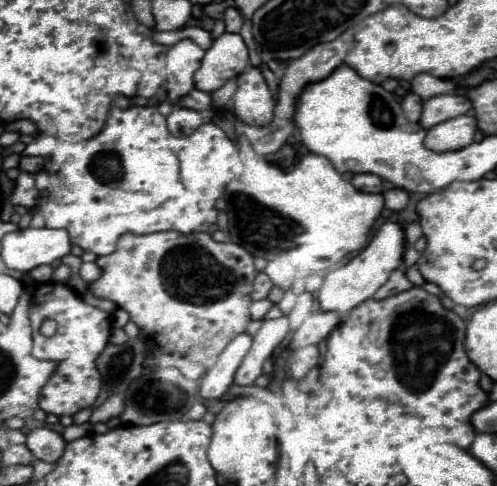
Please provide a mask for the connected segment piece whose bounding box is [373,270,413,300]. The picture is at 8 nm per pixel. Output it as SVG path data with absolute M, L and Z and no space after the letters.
M395 270L391 276L389 276L389 280L375 292L375 300L383 300L383 298L387 298L387 296L391 296L391 294L397 294L397 292L403 292L403 290L409 290L409 288L413 288L413 284L405 278L405 274L401 272L401 270Z

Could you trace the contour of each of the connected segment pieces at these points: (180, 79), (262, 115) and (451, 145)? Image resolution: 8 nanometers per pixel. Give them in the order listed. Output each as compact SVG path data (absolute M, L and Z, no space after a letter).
M179 40L167 54L167 100L179 104L193 90L193 72L199 68L205 50L191 40Z
M249 68L247 72L243 72L239 78L237 78L237 92L233 96L233 114L245 122L245 124L251 124L251 126L267 126L269 122L273 122L273 106L275 106L275 100L273 100L273 94L261 74L259 68Z
M457 116L457 118L445 120L427 130L425 146L433 152L461 150L473 142L473 136L475 136L473 124L475 124L475 118L471 116Z

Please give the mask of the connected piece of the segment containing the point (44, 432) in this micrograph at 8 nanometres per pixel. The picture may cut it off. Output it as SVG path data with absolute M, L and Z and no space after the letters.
M35 428L27 434L25 446L31 454L43 462L57 462L65 450L65 440L51 428Z

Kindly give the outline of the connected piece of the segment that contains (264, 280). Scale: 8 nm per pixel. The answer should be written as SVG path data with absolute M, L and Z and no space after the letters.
M259 272L259 274L257 274L257 278L255 278L255 284L253 284L251 298L253 298L253 300L263 300L263 298L267 298L267 294L269 294L269 290L271 290L271 288L273 288L271 280L269 280L263 272Z

